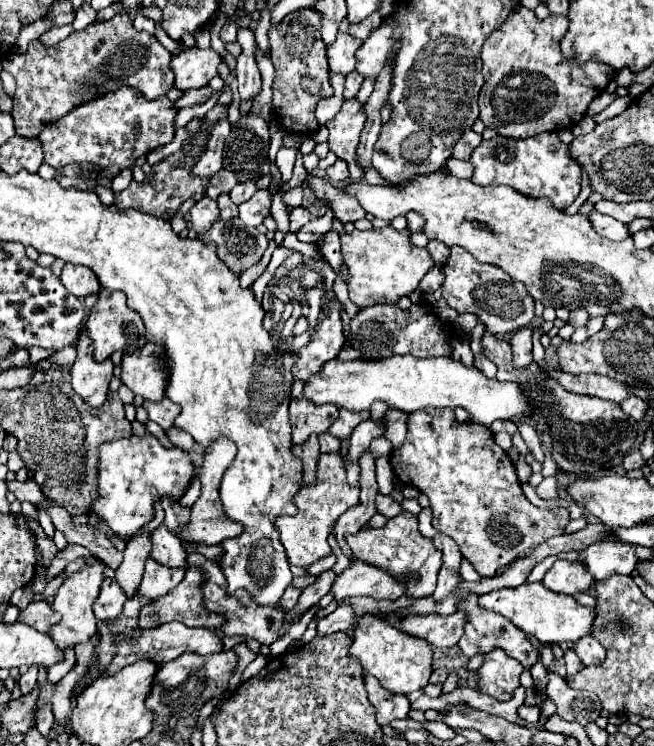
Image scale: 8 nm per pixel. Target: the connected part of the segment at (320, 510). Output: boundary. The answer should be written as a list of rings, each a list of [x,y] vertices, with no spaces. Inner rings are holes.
[[[329,453],[329,455],[321,455],[319,463],[317,463],[317,479],[311,485],[301,485],[295,503],[299,507],[299,511],[291,517],[281,515],[279,519],[275,519],[275,527],[279,529],[281,535],[281,543],[287,551],[287,559],[291,565],[295,567],[303,567],[307,569],[311,563],[323,559],[329,555],[329,531],[335,525],[335,521],[351,507],[359,505],[359,489],[349,487],[347,479],[345,479],[345,469],[343,469],[343,461],[339,457],[339,453]]]

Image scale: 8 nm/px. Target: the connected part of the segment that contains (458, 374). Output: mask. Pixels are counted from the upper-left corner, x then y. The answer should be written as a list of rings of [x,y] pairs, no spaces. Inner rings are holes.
[[[405,355],[405,357],[391,357],[391,359],[381,359],[381,361],[357,359],[357,361],[347,361],[347,363],[341,363],[341,361],[333,359],[333,361],[327,361],[323,365],[323,371],[319,375],[311,375],[311,379],[305,381],[303,393],[315,405],[333,403],[333,405],[345,407],[349,411],[365,411],[365,409],[371,407],[373,401],[383,401],[391,409],[399,409],[403,413],[413,413],[413,411],[427,409],[427,407],[451,407],[451,409],[463,407],[475,423],[483,423],[487,427],[495,419],[513,419],[517,415],[529,415],[531,413],[517,383],[513,383],[513,381],[501,383],[497,379],[487,379],[479,369],[465,367],[463,363],[459,363],[451,357],[419,359],[419,357],[413,357],[413,355]]]

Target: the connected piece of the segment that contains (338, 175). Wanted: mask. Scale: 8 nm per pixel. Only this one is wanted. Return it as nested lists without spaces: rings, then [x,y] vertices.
[[[337,159],[335,165],[327,169],[327,177],[329,179],[347,179],[347,165],[343,163],[343,159]]]

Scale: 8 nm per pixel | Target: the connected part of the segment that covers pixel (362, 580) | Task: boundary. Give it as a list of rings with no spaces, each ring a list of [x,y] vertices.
[[[353,559],[353,563],[333,581],[331,593],[337,601],[359,595],[367,595],[379,601],[397,601],[401,595],[405,595],[405,587],[401,581],[393,579],[385,571],[379,571],[359,559]]]

